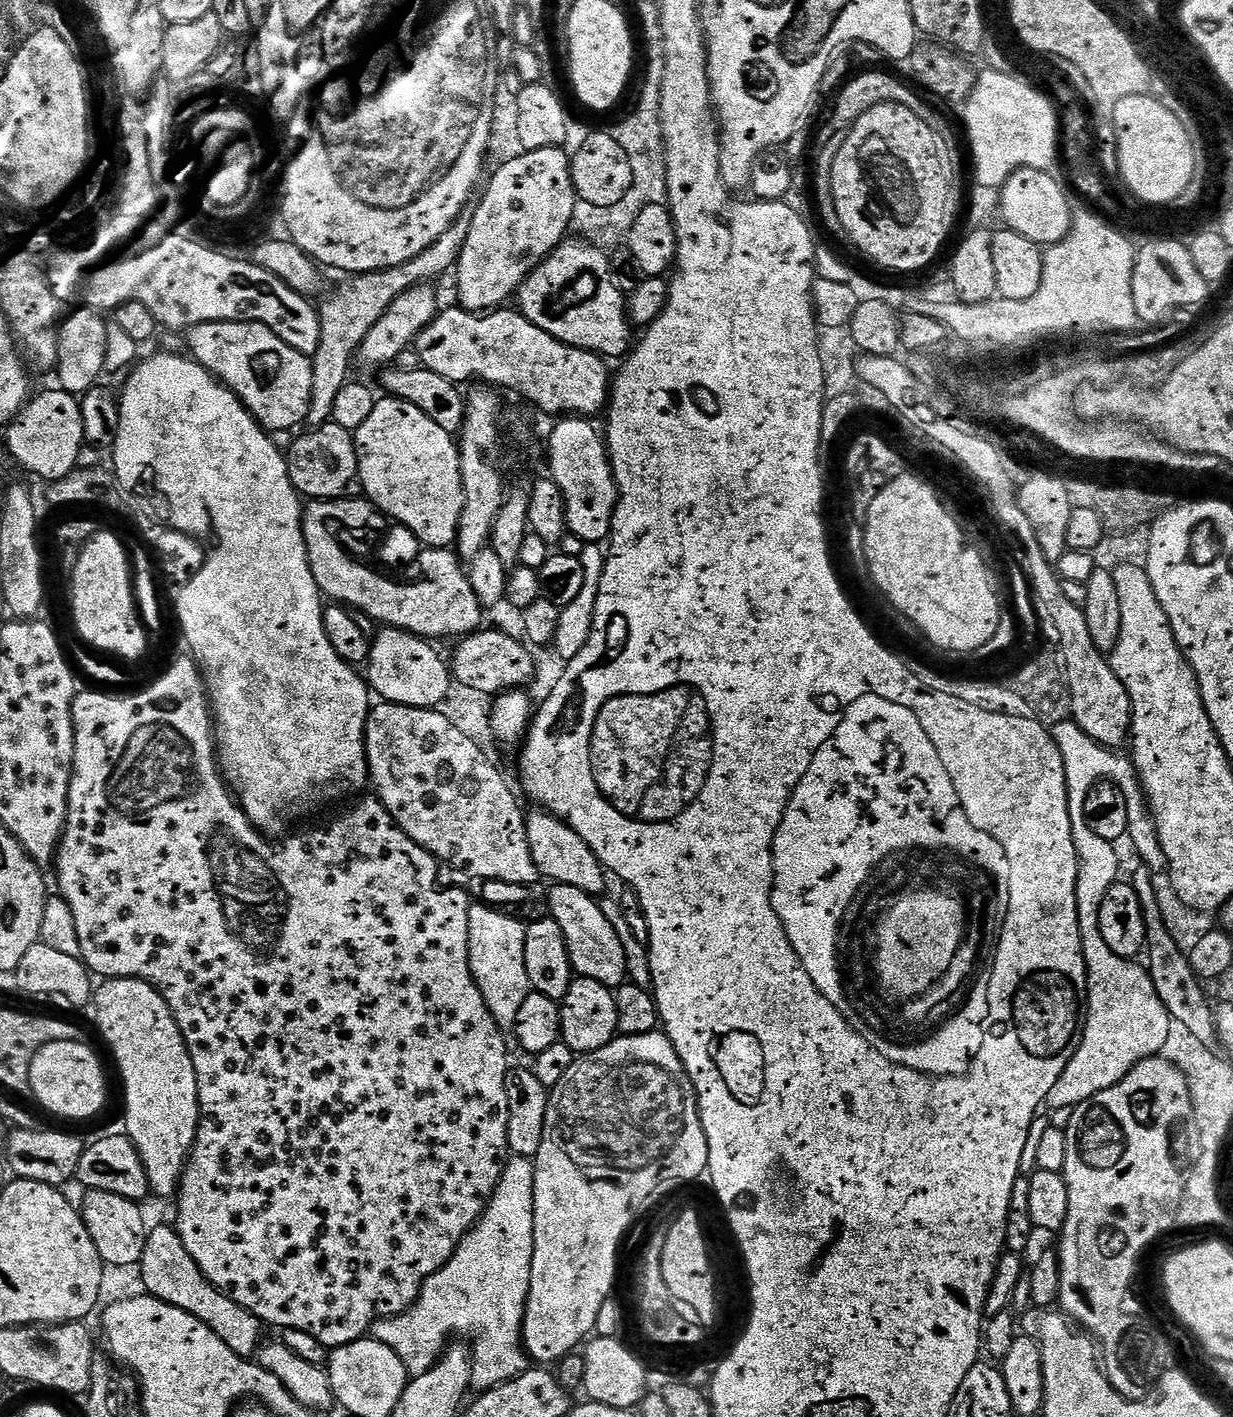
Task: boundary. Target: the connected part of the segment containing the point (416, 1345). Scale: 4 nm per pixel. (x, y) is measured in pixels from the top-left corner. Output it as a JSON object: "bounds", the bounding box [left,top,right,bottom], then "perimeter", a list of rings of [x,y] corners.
{"bounds":[370,1156,536,1390],"perimeter":[[[512,1156],[505,1163],[502,1170],[502,1178],[498,1182],[498,1186],[494,1190],[494,1194],[488,1199],[488,1204],[484,1208],[484,1212],[480,1215],[480,1219],[476,1221],[476,1227],[464,1236],[462,1242],[456,1247],[456,1253],[452,1255],[446,1263],[437,1270],[430,1278],[426,1278],[426,1282],[420,1288],[420,1293],[416,1299],[416,1303],[411,1308],[407,1308],[401,1316],[390,1316],[387,1320],[377,1320],[372,1325],[370,1332],[375,1340],[382,1342],[386,1346],[390,1346],[390,1350],[394,1350],[394,1354],[398,1354],[398,1358],[406,1366],[409,1377],[421,1376],[426,1374],[426,1370],[430,1370],[436,1365],[437,1360],[444,1355],[453,1338],[464,1338],[460,1336],[469,1336],[472,1339],[470,1343],[470,1351],[472,1353],[472,1383],[477,1389],[487,1390],[495,1388],[497,1384],[505,1384],[514,1378],[518,1378],[529,1367],[530,1360],[524,1350],[524,1307],[528,1301],[530,1294],[530,1270],[532,1269],[532,1259],[534,1258],[534,1174],[536,1173],[536,1165],[529,1157]]]}

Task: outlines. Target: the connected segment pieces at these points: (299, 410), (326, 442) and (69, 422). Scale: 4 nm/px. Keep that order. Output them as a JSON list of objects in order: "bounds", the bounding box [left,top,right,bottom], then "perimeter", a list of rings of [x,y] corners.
[{"bounds":[186,323,313,434],"perimeter":[[[210,323],[189,329],[186,339],[196,363],[235,393],[265,431],[277,434],[309,421],[313,363],[300,351],[286,346],[272,332],[251,330],[245,324]]]},{"bounds":[287,422,360,500],"perimeter":[[[335,422],[329,423],[317,436],[304,436],[292,452],[287,453],[288,469],[292,485],[301,497],[313,500],[343,500],[357,491],[360,478],[360,459],[356,453],[353,433],[339,428]]]},{"bounds":[6,391,86,482],"perimeter":[[[55,391],[33,395],[20,415],[6,428],[9,454],[26,471],[41,476],[44,482],[61,480],[75,472],[80,452],[86,447],[81,401],[66,391]]]}]

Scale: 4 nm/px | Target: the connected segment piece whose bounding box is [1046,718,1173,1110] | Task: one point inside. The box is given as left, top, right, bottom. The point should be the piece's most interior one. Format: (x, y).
(1126, 1023)

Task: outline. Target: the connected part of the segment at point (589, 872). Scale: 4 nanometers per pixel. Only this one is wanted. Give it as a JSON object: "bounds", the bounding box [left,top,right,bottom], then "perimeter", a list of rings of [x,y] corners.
{"bounds":[526,810,606,897],"perimeter":[[[543,810],[529,811],[526,816],[526,834],[530,854],[538,866],[541,877],[548,882],[557,884],[573,884],[578,890],[588,892],[591,896],[599,897],[604,888],[606,869],[600,863],[594,850],[579,836],[569,824],[559,820],[557,816]]]}

